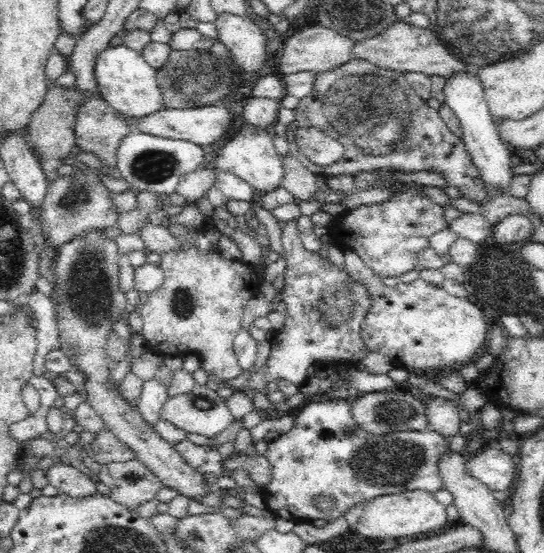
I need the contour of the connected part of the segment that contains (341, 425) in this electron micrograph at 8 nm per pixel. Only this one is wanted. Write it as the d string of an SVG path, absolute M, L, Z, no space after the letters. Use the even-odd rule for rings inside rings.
M350 398L345 400L336 399L334 401L323 401L323 403L309 403L305 405L297 413L297 416L293 420L293 428L286 434L277 436L274 441L268 443L268 448L265 453L266 458L271 462L271 479L269 483L265 485L265 488L261 491L262 499L268 510L270 510L275 517L282 517L289 521L297 522L311 522L314 519L323 519L323 521L335 521L337 517L345 515L351 507L356 503L375 499L380 495L389 495L401 493L404 491L423 490L434 493L439 489L444 489L444 480L441 477L441 472L438 468L438 459L446 454L450 449L447 442L447 437L437 433L436 431L391 431L381 435L369 435L363 430L360 430L356 421L353 419L353 414L350 408ZM317 496L331 496L335 498L333 501L333 509L319 509L314 503L314 499Z

